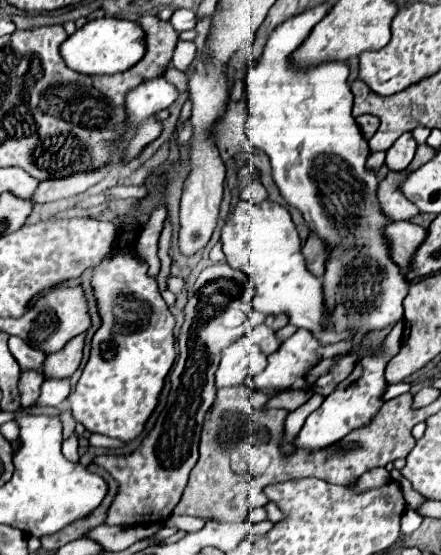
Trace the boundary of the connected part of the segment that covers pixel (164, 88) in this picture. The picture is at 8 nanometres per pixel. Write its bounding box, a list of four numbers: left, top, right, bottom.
[126,79,178,125]

